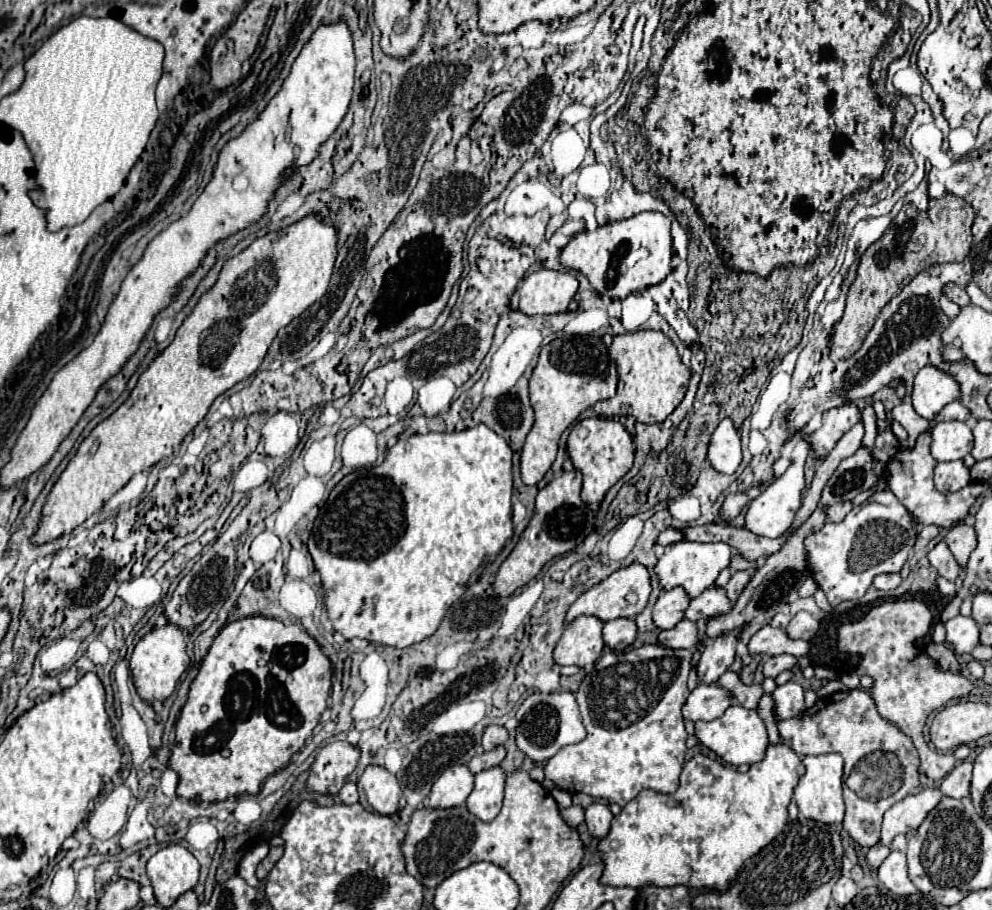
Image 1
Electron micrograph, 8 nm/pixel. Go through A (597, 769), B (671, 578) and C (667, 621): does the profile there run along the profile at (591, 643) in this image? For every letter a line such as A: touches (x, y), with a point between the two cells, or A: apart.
A: touches (596, 661)
B: apart
C: apart

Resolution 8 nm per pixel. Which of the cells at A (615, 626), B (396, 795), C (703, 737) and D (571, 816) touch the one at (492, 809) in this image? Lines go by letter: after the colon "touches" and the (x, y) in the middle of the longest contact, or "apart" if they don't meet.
A: apart
B: apart
C: apart
D: apart

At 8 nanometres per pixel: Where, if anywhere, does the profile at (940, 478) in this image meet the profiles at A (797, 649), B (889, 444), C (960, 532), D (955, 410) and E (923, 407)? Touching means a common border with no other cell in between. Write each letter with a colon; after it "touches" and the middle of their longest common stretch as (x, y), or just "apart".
A: apart
B: apart
C: apart
D: apart
E: apart

